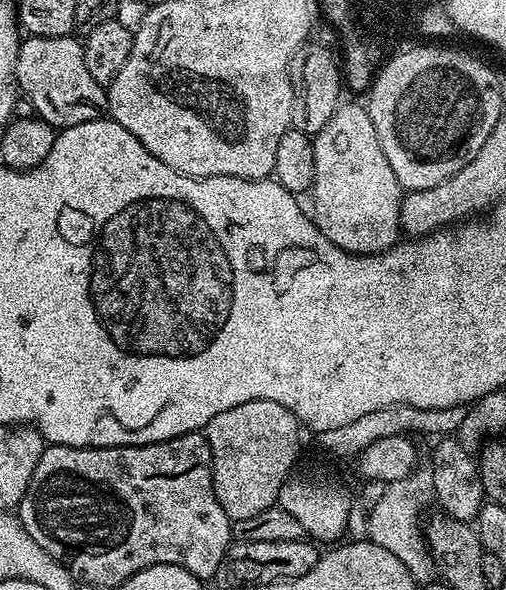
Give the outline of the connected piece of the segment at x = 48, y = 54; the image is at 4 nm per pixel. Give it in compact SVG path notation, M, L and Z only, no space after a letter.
M71 34L64 36L31 36L25 38L18 49L16 86L23 98L28 98L31 109L55 129L82 125L105 114L108 93L105 84L90 77L86 69L84 44Z

